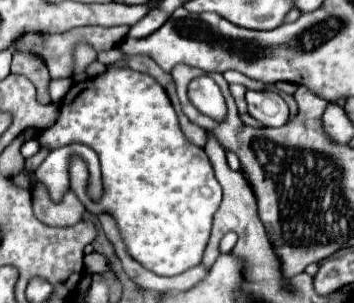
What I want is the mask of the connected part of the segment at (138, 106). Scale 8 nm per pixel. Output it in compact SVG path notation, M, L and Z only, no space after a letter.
M108 67L106 73L94 79L74 83L60 103L58 121L44 129L38 135L38 141L48 149L70 145L72 141L94 147L102 163L102 197L92 201L86 193L86 185L80 187L76 195L90 213L98 215L100 211L108 211L114 215L130 255L146 269L156 275L180 275L202 262L213 216L220 207L222 189L204 149L192 145L184 137L176 111L156 79L132 69Z

